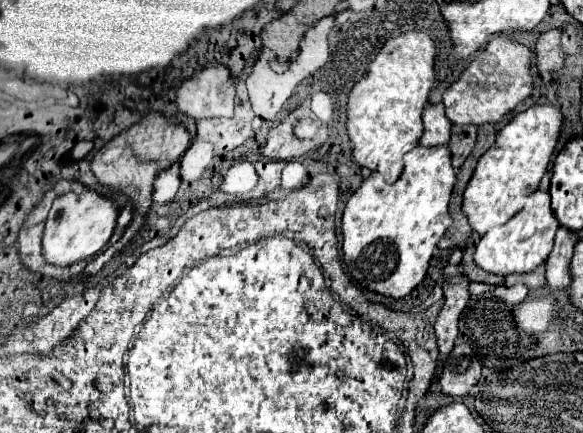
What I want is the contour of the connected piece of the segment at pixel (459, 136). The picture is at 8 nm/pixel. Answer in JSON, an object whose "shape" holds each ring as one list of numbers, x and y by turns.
{"shape":[[454,126,452,128,452,140,450,140,450,152,452,152,452,166,460,168,464,158,470,154,476,142,476,128,474,126]]}

